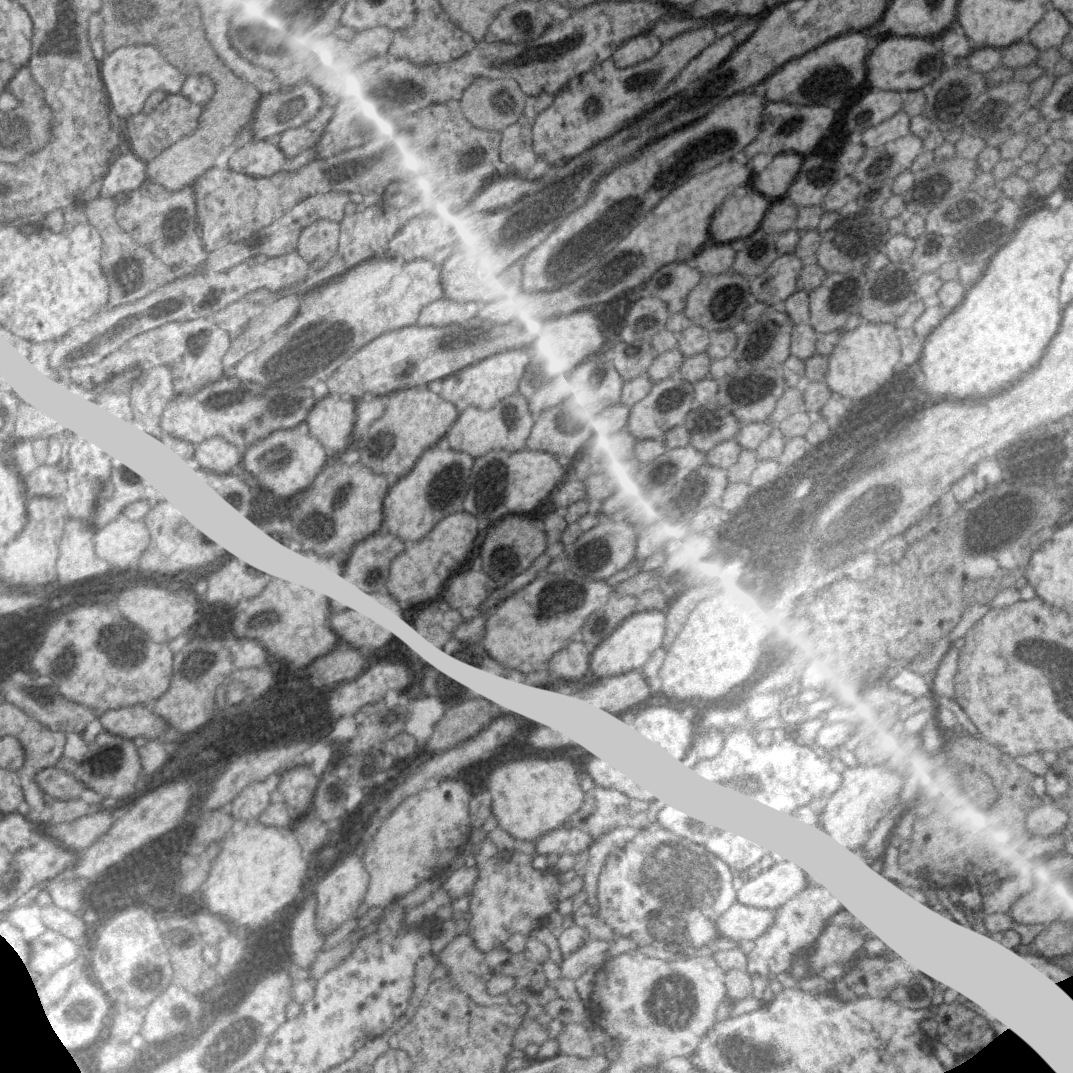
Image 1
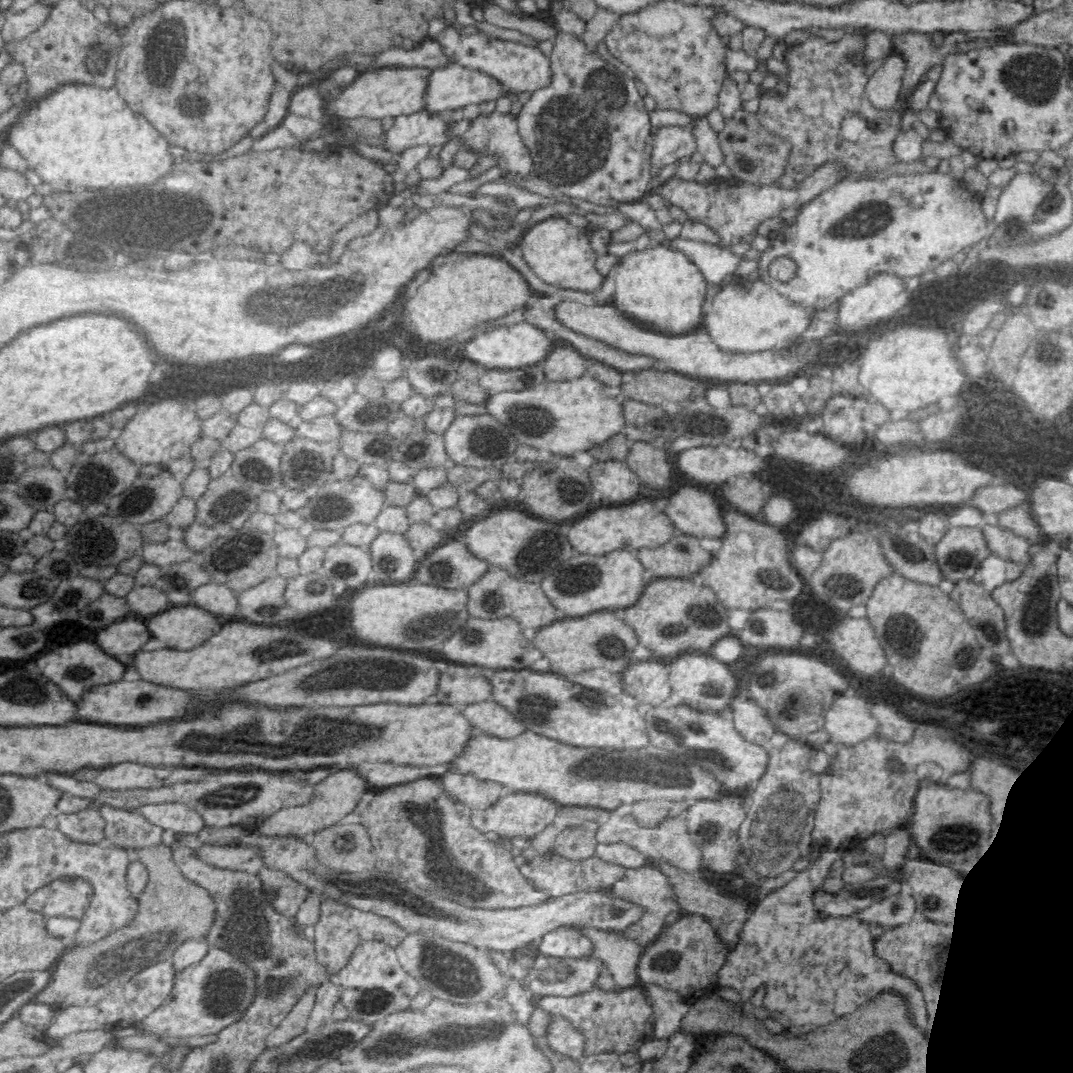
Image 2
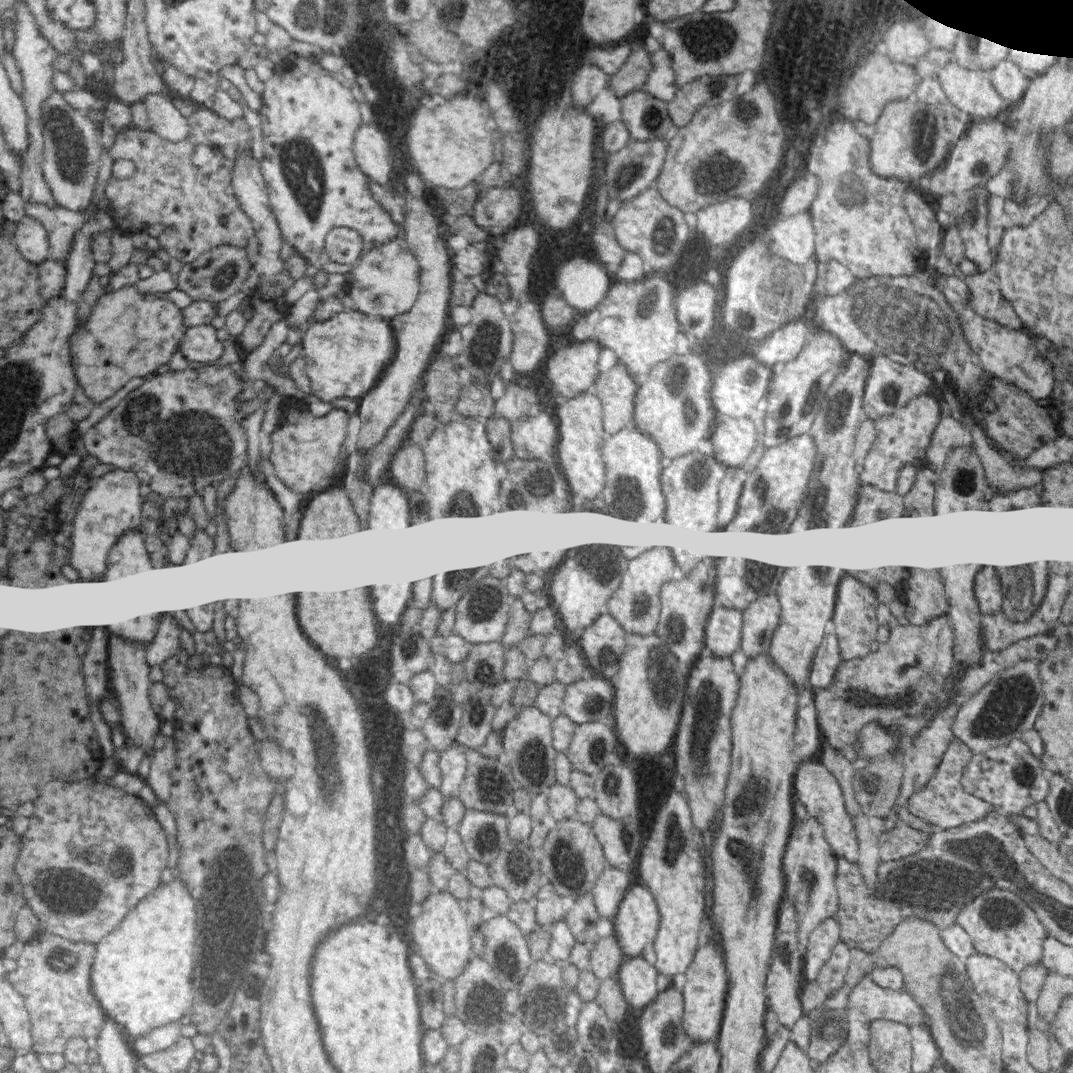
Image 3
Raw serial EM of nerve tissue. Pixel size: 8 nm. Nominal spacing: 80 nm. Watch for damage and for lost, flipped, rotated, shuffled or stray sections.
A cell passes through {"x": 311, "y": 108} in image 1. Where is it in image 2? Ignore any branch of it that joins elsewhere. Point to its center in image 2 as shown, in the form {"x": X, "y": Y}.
{"x": 551, "y": 975}

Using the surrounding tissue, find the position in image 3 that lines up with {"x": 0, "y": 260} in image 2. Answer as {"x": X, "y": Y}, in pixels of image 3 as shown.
{"x": 256, "y": 1072}

